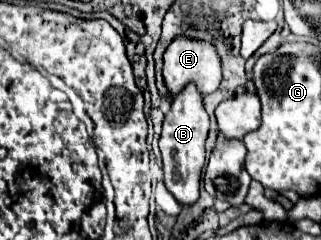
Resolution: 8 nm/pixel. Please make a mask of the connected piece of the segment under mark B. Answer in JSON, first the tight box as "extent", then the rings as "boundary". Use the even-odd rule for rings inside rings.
{"extent":[159,84,209,204],"boundary":[[[187,84],[171,102],[171,110],[165,114],[163,132],[159,138],[159,148],[163,156],[163,170],[165,170],[165,186],[167,190],[181,202],[193,204],[199,198],[199,178],[201,168],[205,164],[205,140],[209,130],[209,116],[205,112],[203,94],[195,84]],[[173,170],[179,170],[181,180],[173,182]]]}

